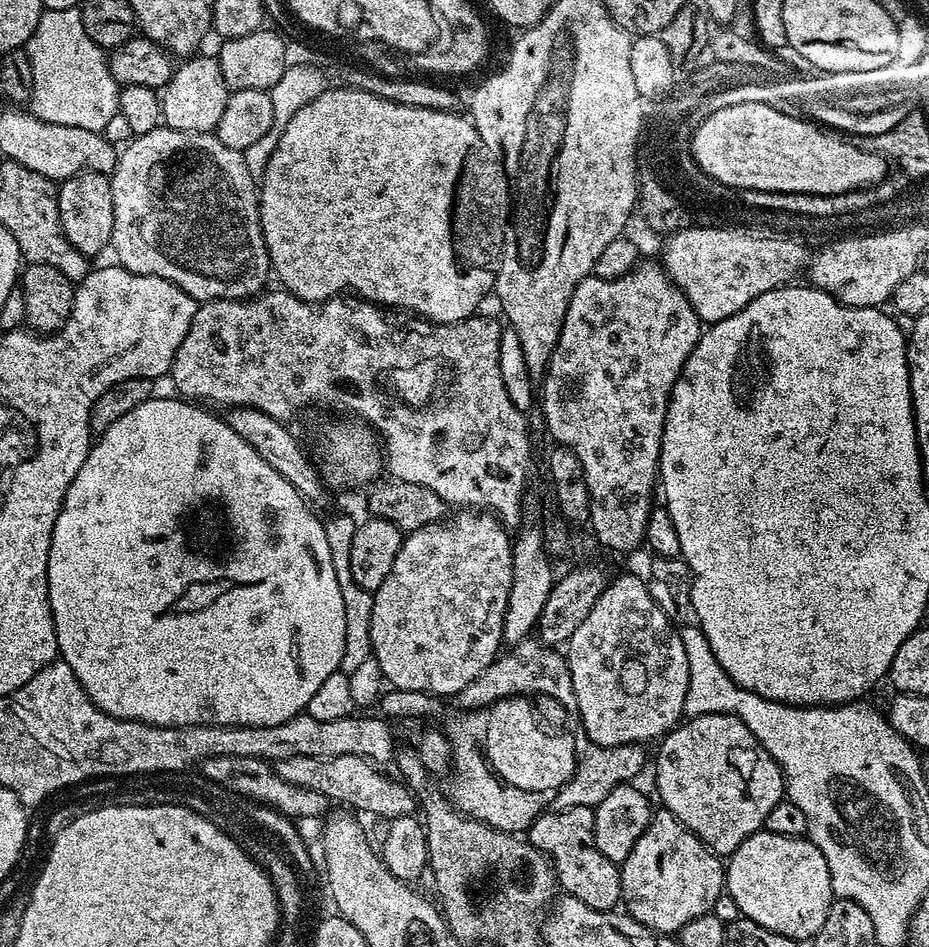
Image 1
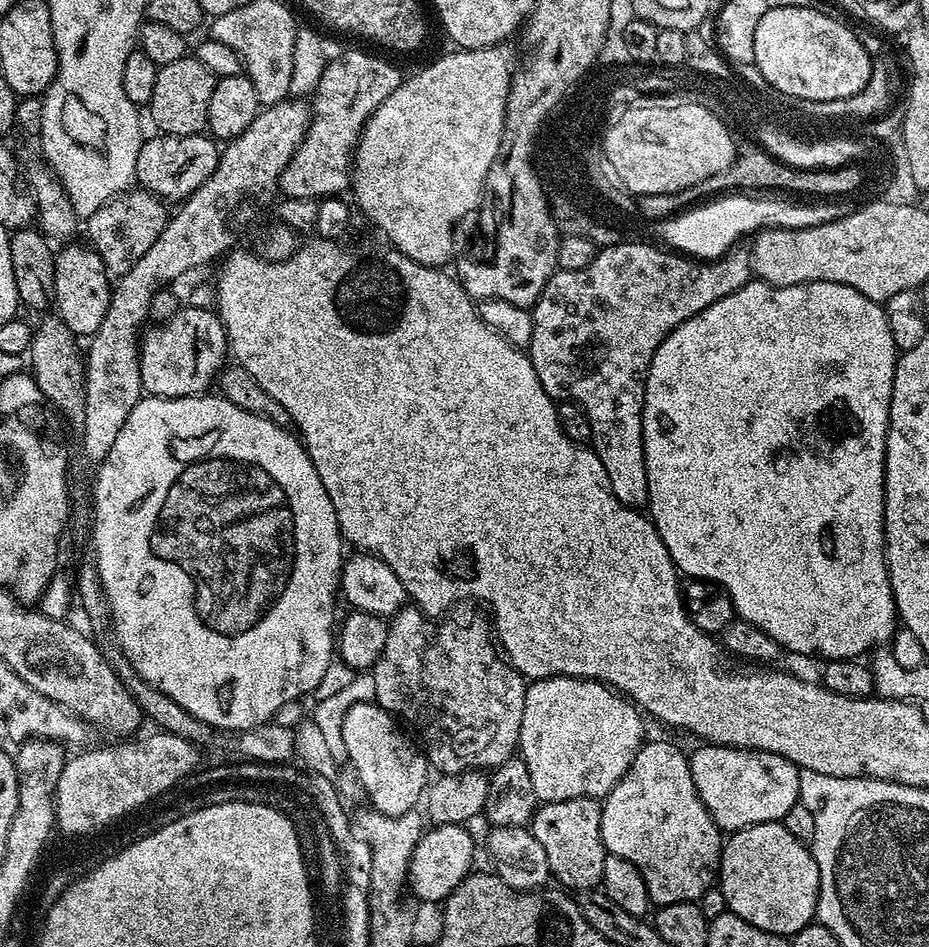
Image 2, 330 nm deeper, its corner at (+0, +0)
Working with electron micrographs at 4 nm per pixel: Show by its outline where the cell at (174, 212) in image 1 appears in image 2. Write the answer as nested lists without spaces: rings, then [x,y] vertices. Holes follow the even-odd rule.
[[[136,186],[107,200],[86,218],[87,243],[102,258],[104,271],[109,277],[119,278],[126,274],[126,270],[130,270],[130,266],[134,266],[134,262],[138,262],[138,258],[142,258],[142,254],[146,254],[146,250],[154,246],[158,234],[162,234],[168,224],[170,208],[164,204],[167,203],[161,197]]]

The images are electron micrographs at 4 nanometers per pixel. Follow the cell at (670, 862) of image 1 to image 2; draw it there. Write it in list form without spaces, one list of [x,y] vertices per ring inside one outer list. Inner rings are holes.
[[[651,740],[640,745],[626,774],[603,797],[602,842],[611,855],[638,866],[653,905],[696,902],[717,879],[722,833],[698,798],[686,752],[668,740]]]

